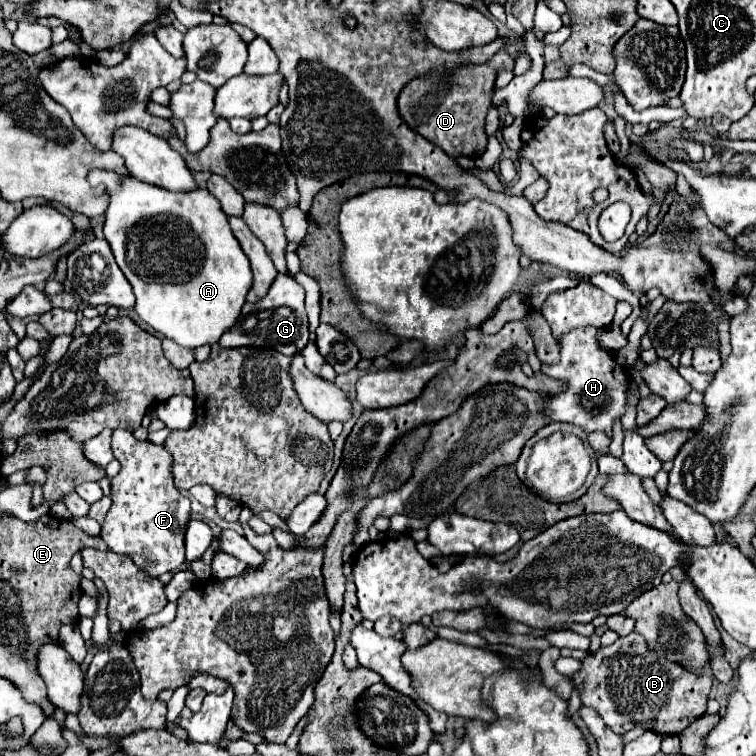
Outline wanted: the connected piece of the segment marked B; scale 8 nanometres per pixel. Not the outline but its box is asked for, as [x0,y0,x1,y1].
[572,633,712,735]

